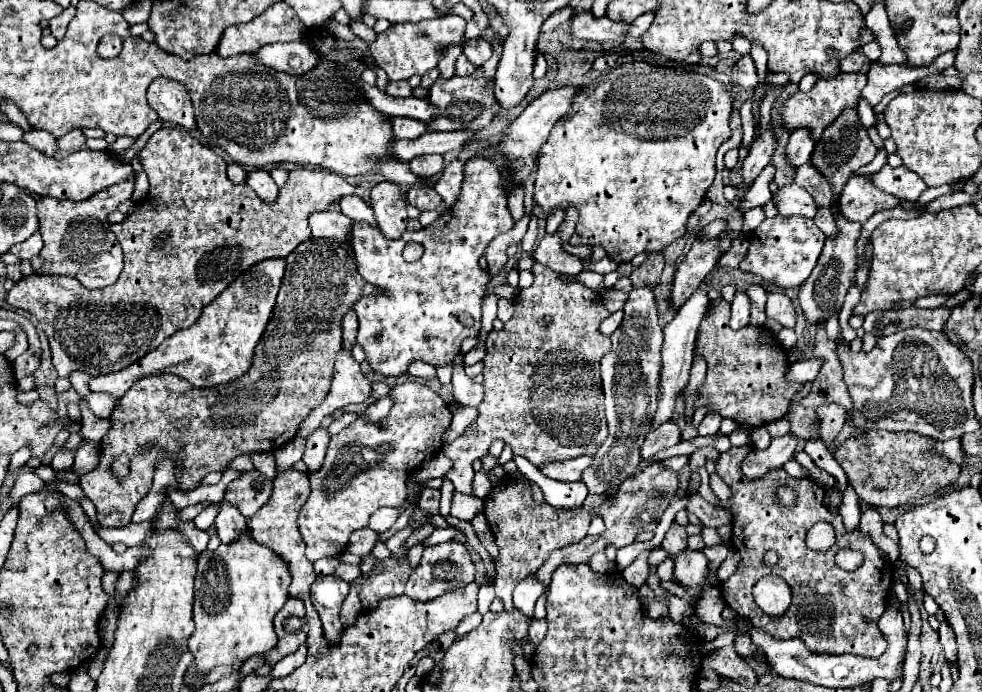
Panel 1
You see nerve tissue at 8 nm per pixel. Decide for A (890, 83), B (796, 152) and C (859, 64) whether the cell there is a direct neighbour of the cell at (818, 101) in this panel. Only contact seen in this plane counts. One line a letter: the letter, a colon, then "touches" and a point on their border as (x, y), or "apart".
A: touches (864, 86)
B: touches (808, 129)
C: touches (853, 72)

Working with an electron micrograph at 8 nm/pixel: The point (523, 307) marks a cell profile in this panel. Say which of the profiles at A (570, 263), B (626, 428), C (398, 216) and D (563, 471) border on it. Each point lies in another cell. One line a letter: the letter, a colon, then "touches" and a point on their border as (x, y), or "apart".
A: touches (550, 268)
B: touches (603, 396)
C: apart
D: touches (566, 459)

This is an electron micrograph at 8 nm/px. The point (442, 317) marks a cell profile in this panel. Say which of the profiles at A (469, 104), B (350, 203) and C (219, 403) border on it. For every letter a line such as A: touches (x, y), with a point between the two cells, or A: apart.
A: apart
B: touches (365, 222)
C: touches (361, 276)

